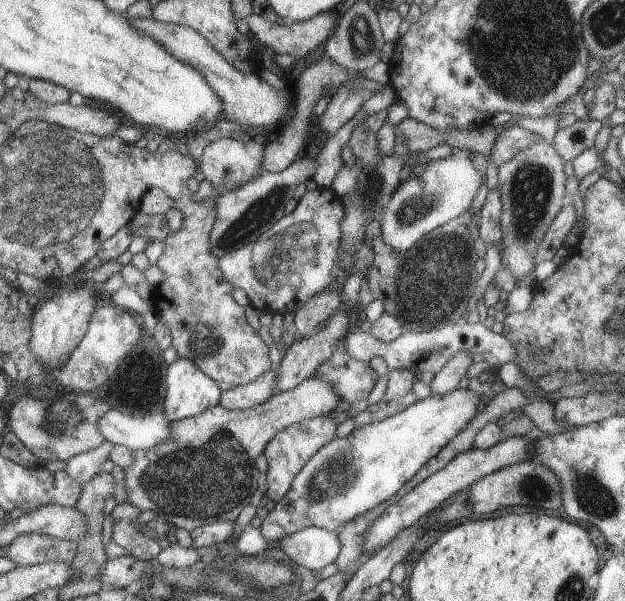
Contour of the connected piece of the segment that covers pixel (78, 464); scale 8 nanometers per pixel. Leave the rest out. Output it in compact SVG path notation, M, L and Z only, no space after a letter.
M104 440L99 447L72 456L66 461L67 467L64 471L68 477L71 477L71 480L74 480L82 487L88 480L93 478L93 475L99 473L103 463L108 460L111 449L113 449L113 443Z

